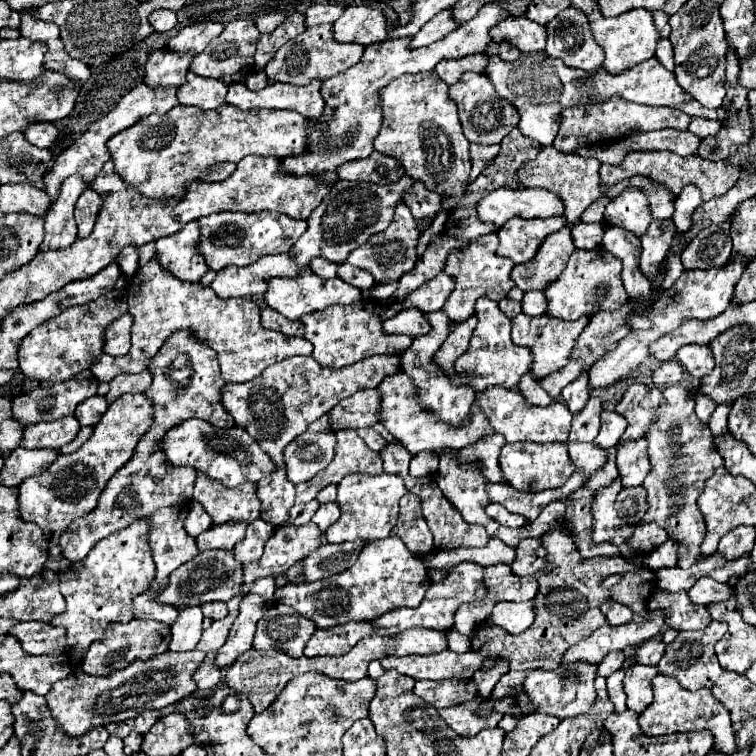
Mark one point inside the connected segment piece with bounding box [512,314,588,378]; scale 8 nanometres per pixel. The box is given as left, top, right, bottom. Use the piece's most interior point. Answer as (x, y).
(551, 340)

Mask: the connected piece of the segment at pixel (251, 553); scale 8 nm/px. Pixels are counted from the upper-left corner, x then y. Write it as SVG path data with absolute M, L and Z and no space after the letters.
M254 520L246 528L246 538L234 546L234 556L238 562L246 564L252 560L258 560L262 556L262 550L266 546L266 540L272 536L274 526L266 524L264 520Z

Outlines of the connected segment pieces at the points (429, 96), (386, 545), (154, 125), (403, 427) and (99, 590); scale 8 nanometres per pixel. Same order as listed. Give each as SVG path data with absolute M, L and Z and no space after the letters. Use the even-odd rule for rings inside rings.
M434 72L424 74L404 74L396 80L392 80L388 86L378 90L380 106L382 106L382 128L374 140L374 150L386 154L386 156L400 156L404 170L410 178L422 180L426 188L434 188L440 194L450 196L450 202L446 204L446 210L454 210L466 190L466 178L470 174L470 142L462 134L462 126L458 120L458 112L454 108L454 102L448 98L448 86L446 82L438 80Z
M388 536L386 540L366 544L358 554L354 566L348 568L346 572L310 584L288 582L284 584L284 588L278 588L276 600L280 604L292 606L300 616L314 620L316 628L330 628L336 624L346 624L350 620L374 620L380 614L402 606L414 608L422 602L428 586L430 586L428 570L422 558L408 552L402 540L398 540L398 536ZM280 590L286 596L280 598Z
M222 104L216 110L200 110L196 106L176 106L172 108L166 116L148 116L146 120L140 120L134 124L134 128L126 128L118 134L114 134L108 140L108 150L114 162L116 174L122 178L124 184L134 186L138 192L142 192L148 198L182 198L186 192L186 184L198 180L198 176L218 164L218 162L238 162L244 156L256 154L256 156L274 156L274 158L284 158L284 156L300 156L308 150L310 146L310 134L312 132L324 132L326 122L316 120L310 124L304 116L298 112L288 112L288 110L240 110L234 108L232 104Z
M400 370L396 374L386 376L378 388L376 388L382 396L380 402L380 424L396 438L400 440L412 454L418 454L422 450L446 450L446 448L464 448L474 444L476 440L480 440L482 436L492 434L490 432L490 424L486 424L486 416L482 416L482 412L478 412L478 408L472 406L472 418L458 428L450 428L448 424L442 424L436 416L426 414L424 408L418 406L418 402L414 400L414 384L412 380Z
M136 520L102 538L82 562L74 562L70 572L58 574L58 578L66 610L56 614L50 624L66 628L70 652L80 660L86 654L86 648L104 636L106 624L128 622L134 618L132 598L142 594L154 580L154 560L150 556L150 546L146 544L146 520Z

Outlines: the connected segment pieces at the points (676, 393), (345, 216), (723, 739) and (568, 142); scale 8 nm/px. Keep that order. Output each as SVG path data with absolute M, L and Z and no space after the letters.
M668 386L664 390L664 398L666 404L658 410L658 420L646 434L652 470L642 484L648 492L648 510L642 522L656 522L668 532L672 540L680 542L682 552L678 566L688 568L698 556L702 556L700 544L704 536L704 520L696 500L702 494L706 480L722 466L722 456L714 448L714 436L710 428L698 420L694 412L694 398L688 396L688 390L684 386Z
M404 176L402 180L384 186L384 184L372 184L372 182L346 182L338 180L330 192L324 196L320 206L310 214L308 218L308 230L298 238L298 242L292 246L290 252L286 254L272 254L272 256L262 256L250 266L226 266L220 272L216 272L214 282L210 288L220 296L220 298L250 298L250 296L264 296L268 288L268 280L274 276L298 276L306 266L310 266L310 260L320 256L330 262L342 264L346 256L362 246L372 234L378 234L388 228L392 216L394 216L394 206L400 202L400 194L410 190L412 180Z
M658 674L652 680L652 688L654 688L654 700L652 704L638 714L638 724L642 728L642 732L646 736L664 736L664 734L672 734L672 732L694 732L694 730L710 730L714 734L714 748L726 754L736 752L736 744L734 744L734 730L730 724L730 714L728 710L722 706L722 702L718 702L712 692L708 688L690 692L686 688L682 688L674 678L670 676L662 676Z
M608 100L606 104L586 104L578 108L570 108L562 112L560 132L554 140L554 148L564 154L572 154L580 146L608 146L624 140L626 136L634 132L646 132L646 130L662 130L662 128L678 128L686 130L690 124L690 116L684 112L678 112L674 108L662 108L662 106L642 106L626 100Z

